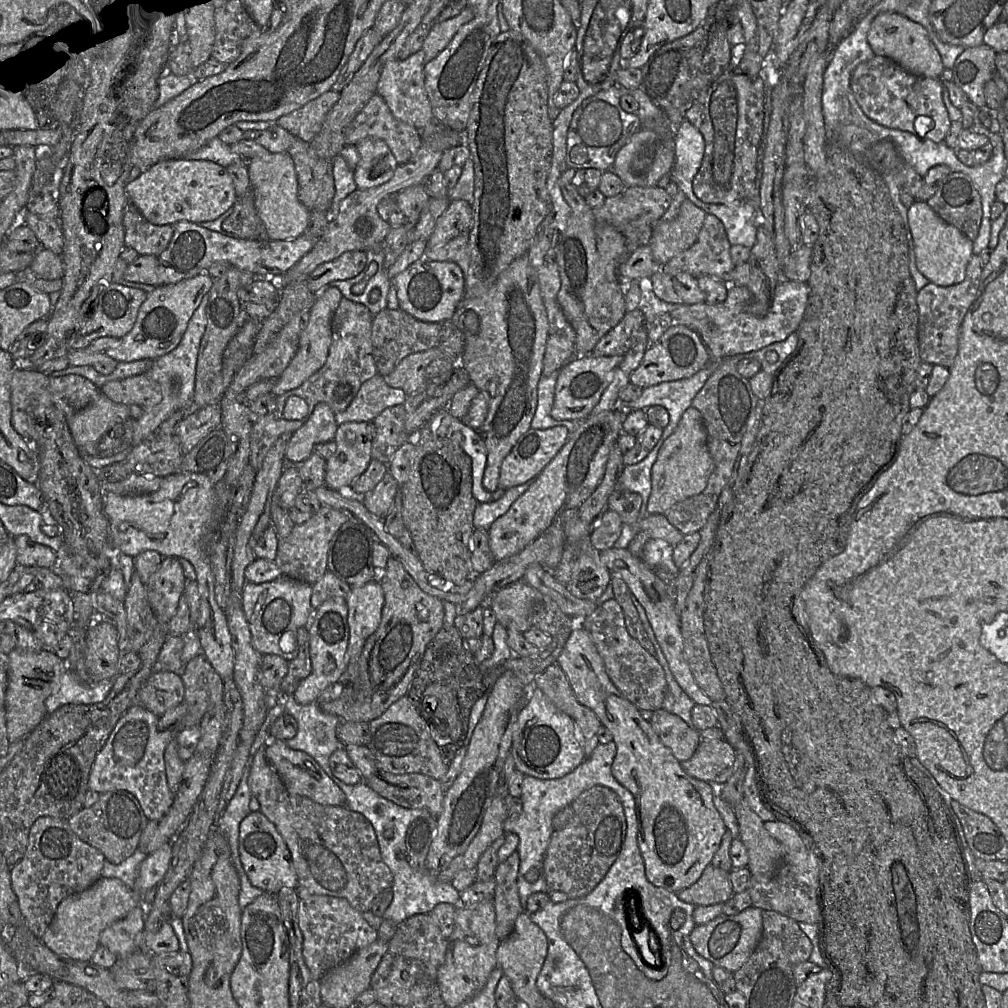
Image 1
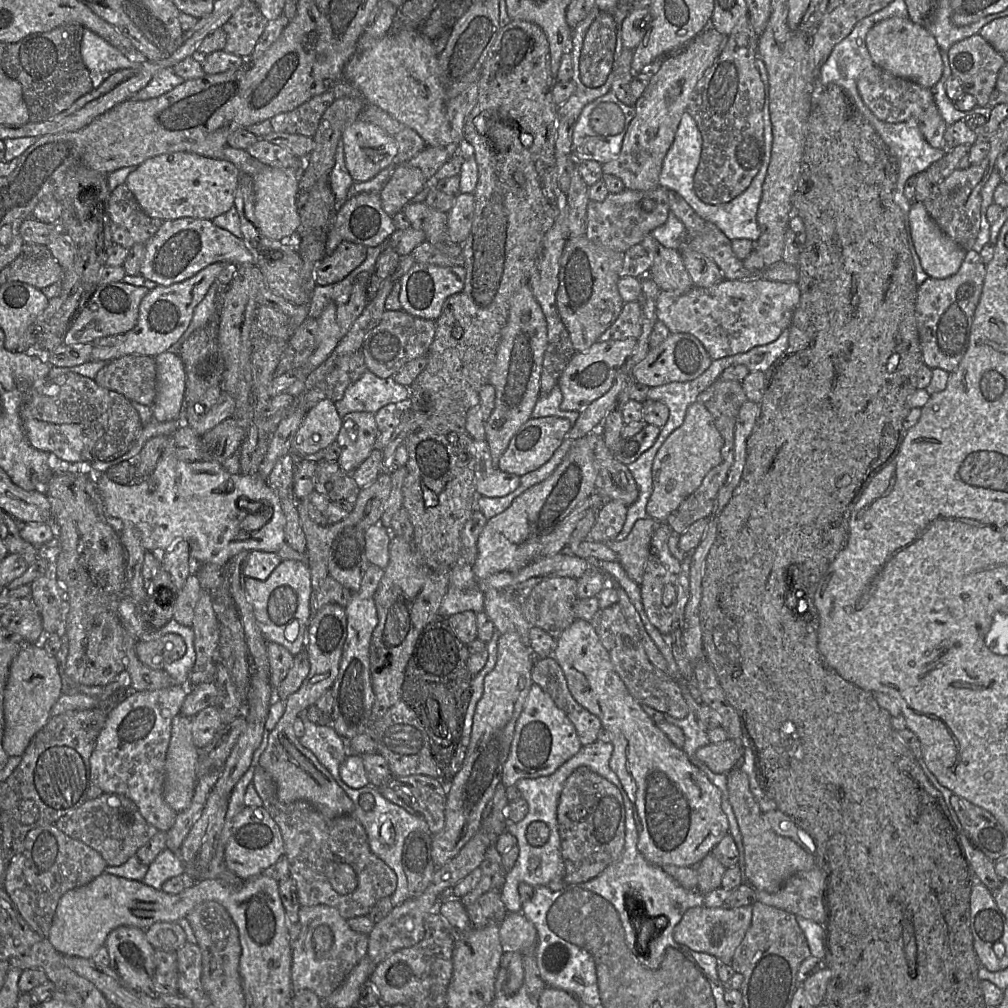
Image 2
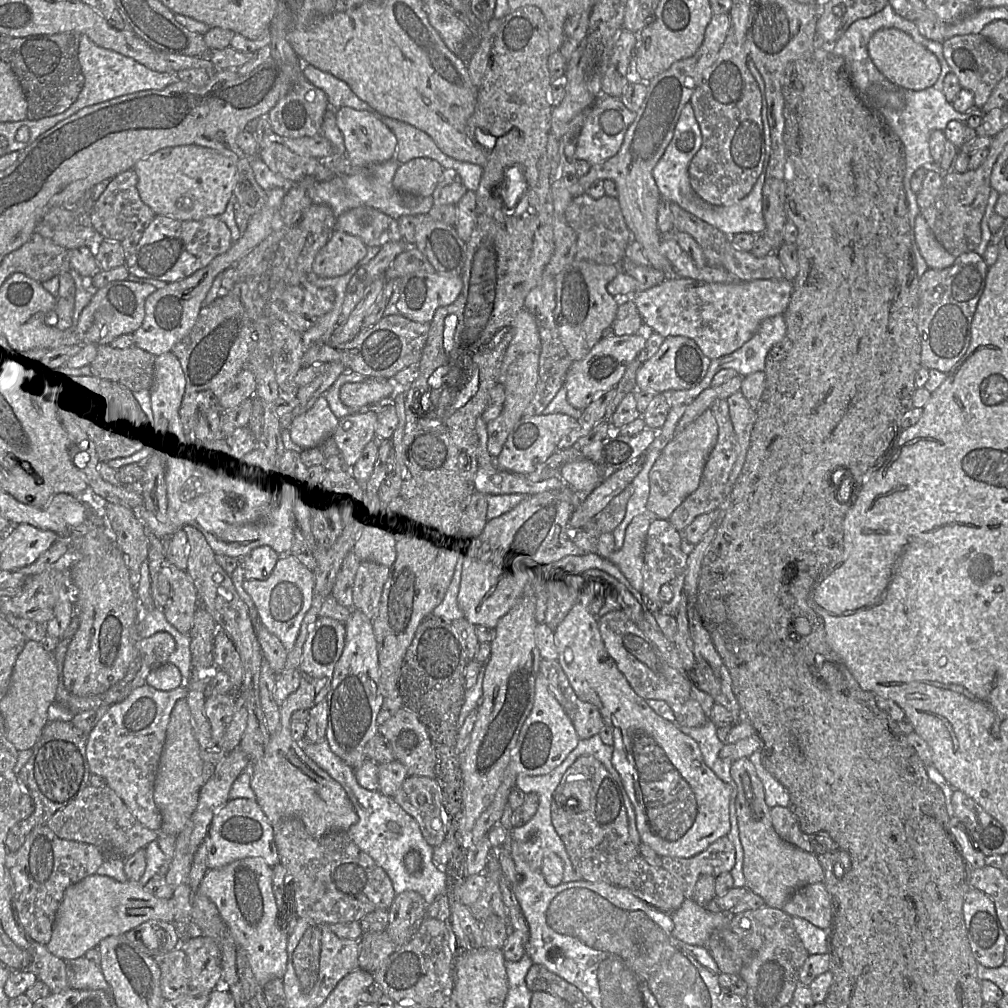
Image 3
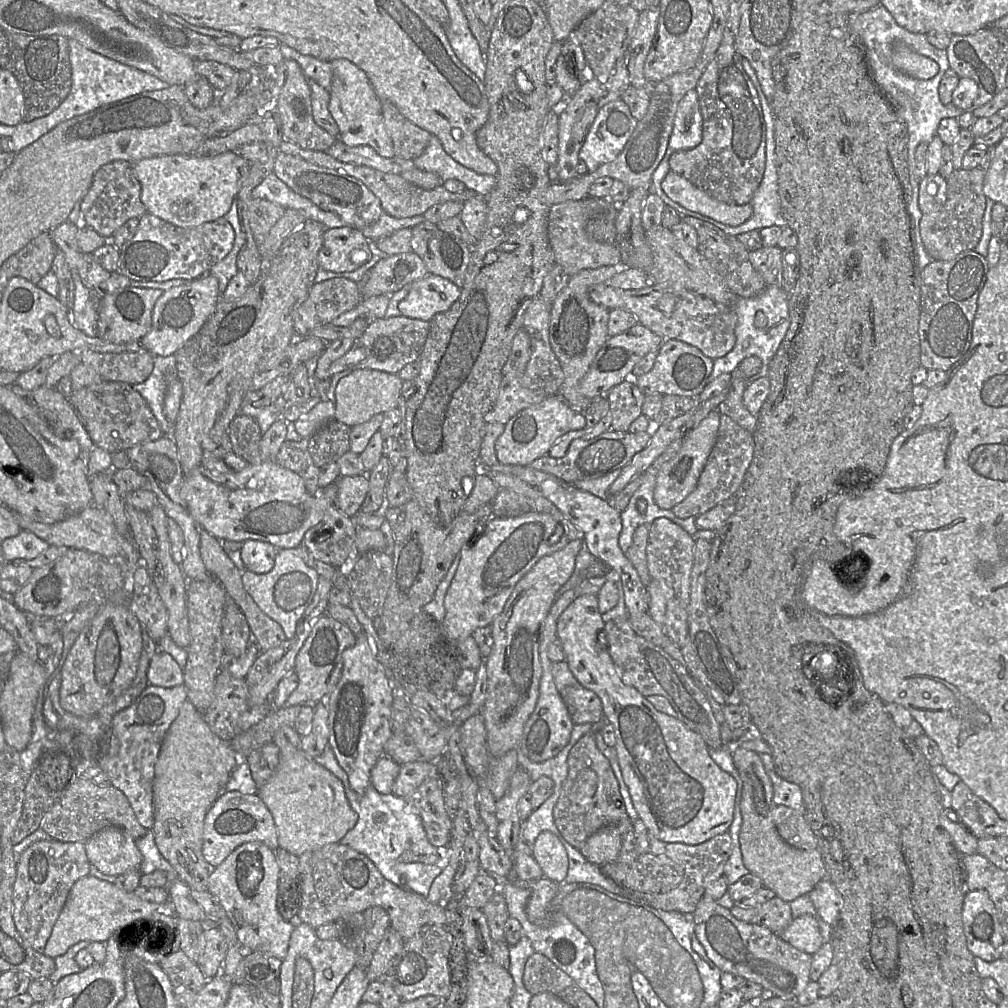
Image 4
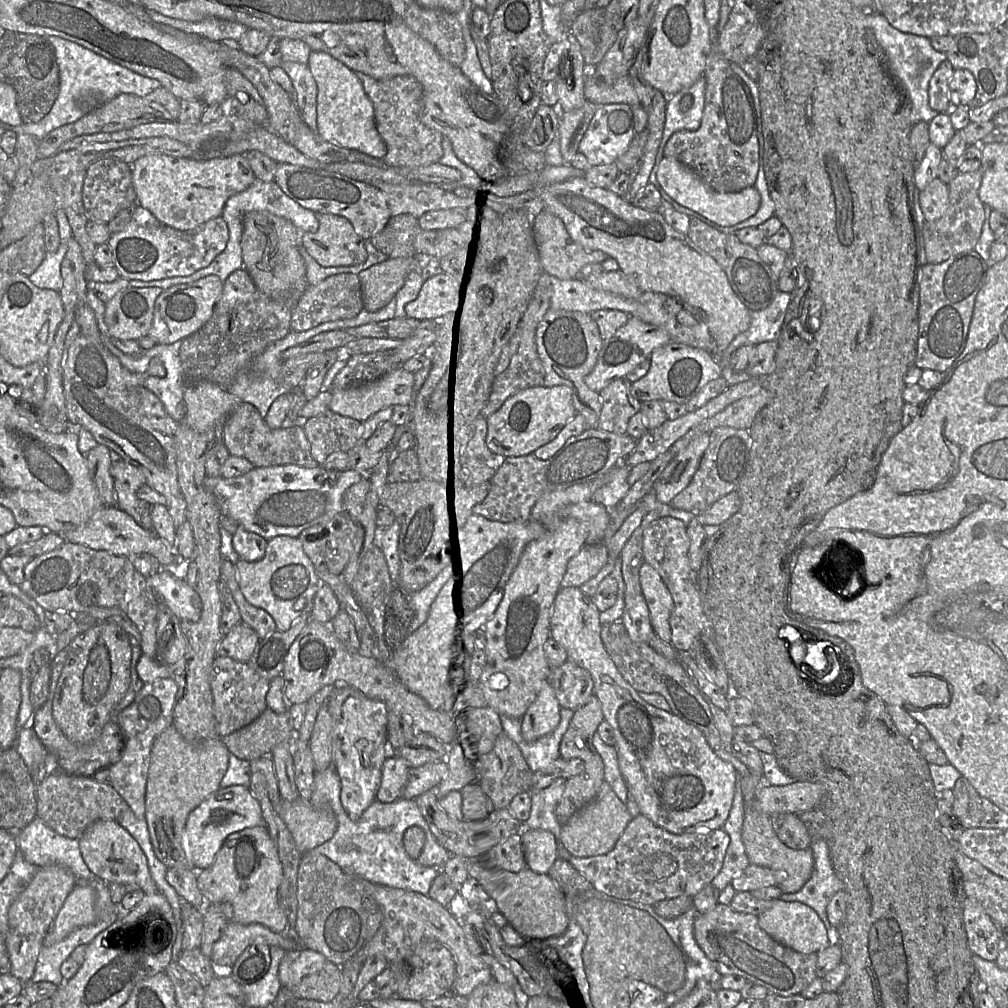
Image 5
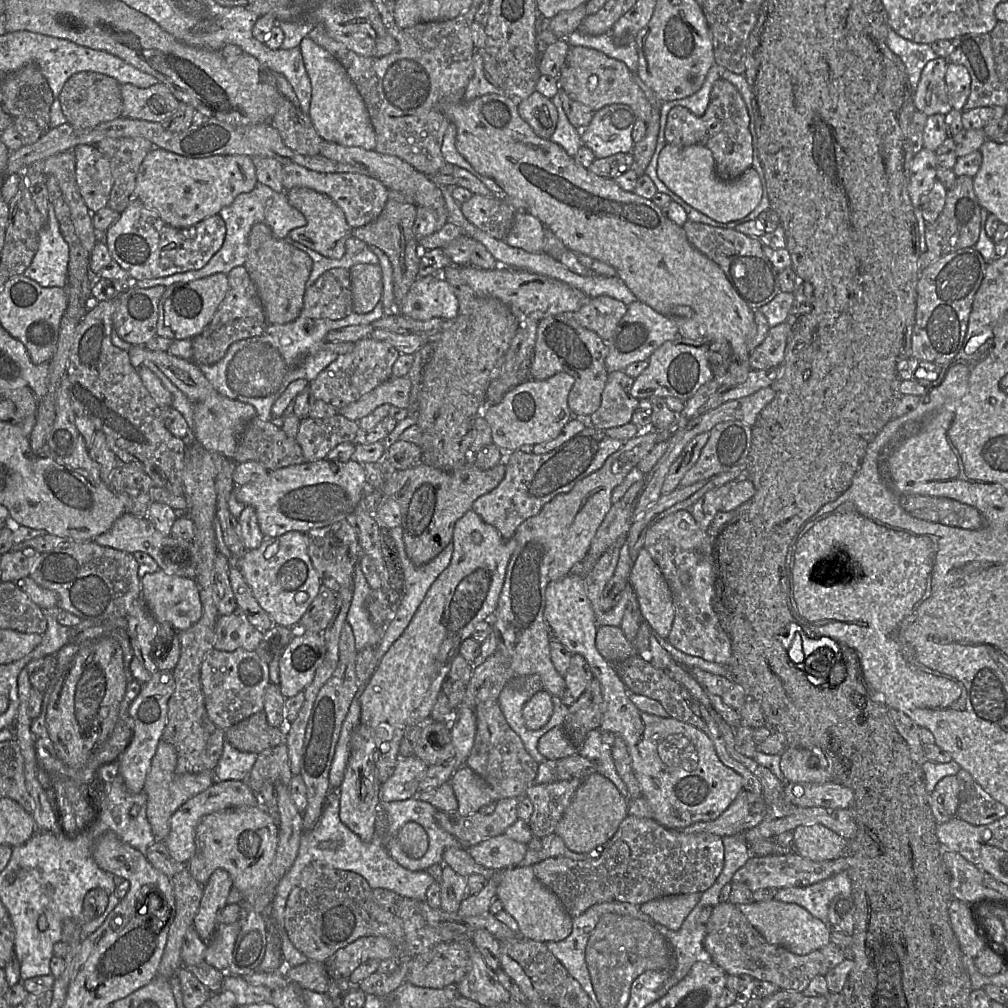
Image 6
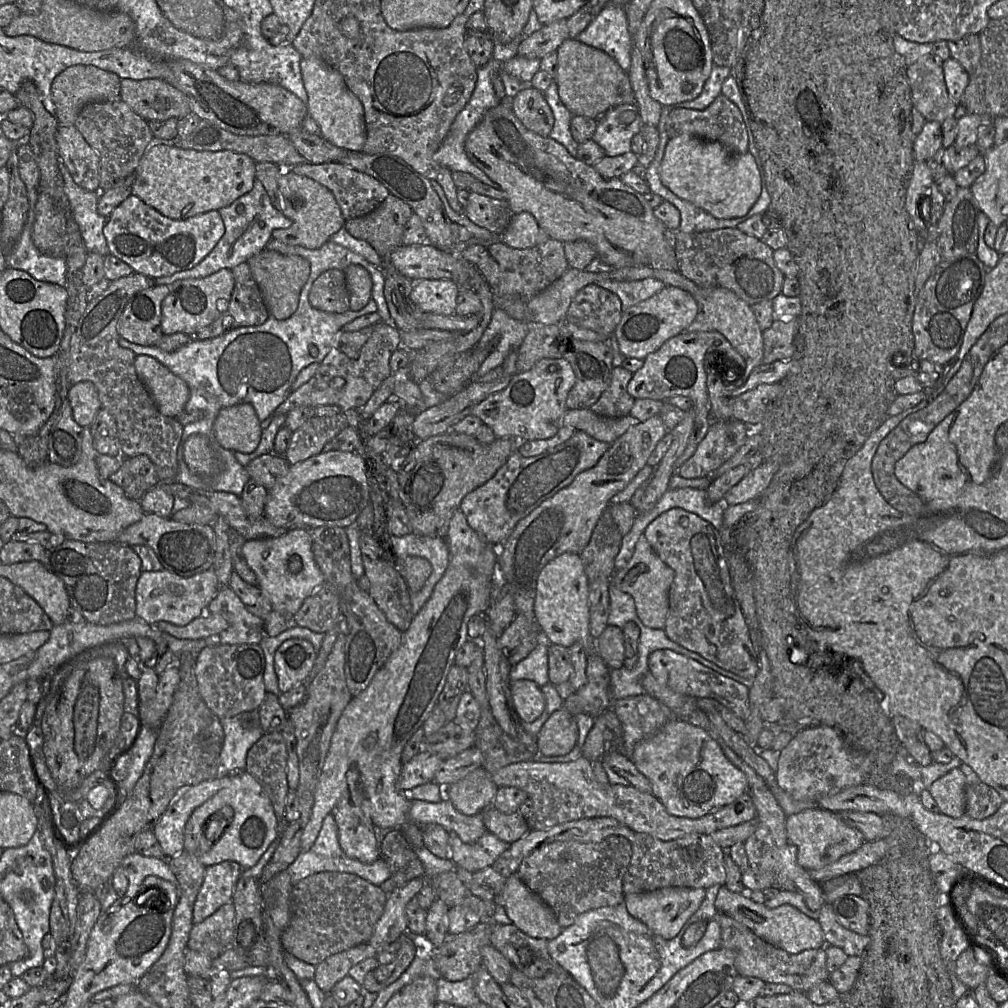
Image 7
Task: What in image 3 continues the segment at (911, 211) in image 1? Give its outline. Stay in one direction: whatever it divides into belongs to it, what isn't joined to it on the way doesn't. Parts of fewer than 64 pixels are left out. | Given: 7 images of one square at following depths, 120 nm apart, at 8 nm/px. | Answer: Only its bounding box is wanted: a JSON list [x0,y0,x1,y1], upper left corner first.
[914,213,956,269]

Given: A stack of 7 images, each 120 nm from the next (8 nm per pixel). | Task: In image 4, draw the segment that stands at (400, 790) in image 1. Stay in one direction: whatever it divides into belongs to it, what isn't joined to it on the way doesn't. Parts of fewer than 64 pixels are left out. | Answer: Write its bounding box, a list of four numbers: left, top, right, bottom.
[405,777,452,848]

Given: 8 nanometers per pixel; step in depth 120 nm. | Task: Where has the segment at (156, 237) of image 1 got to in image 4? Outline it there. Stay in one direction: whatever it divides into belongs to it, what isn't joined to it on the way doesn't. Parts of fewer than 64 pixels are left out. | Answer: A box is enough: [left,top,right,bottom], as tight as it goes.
[80,160,147,240]

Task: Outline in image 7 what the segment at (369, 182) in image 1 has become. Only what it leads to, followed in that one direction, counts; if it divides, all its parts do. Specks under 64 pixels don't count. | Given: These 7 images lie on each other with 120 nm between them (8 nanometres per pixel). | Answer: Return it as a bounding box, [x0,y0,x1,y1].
[300,57,366,152]

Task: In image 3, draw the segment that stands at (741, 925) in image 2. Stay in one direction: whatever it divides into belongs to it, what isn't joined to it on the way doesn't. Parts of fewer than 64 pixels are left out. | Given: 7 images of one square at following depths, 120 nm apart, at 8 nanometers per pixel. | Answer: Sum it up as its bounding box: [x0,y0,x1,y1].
[671,899,730,946]

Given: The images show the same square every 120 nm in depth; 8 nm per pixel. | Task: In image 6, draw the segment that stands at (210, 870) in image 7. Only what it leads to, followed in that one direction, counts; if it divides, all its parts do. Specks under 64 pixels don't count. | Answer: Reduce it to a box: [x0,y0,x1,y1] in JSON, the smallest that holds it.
[193,870,233,941]

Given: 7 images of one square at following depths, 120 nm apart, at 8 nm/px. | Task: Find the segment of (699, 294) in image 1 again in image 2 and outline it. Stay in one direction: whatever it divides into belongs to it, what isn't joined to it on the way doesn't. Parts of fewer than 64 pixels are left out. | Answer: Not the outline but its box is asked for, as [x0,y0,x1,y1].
[640,234,694,293]

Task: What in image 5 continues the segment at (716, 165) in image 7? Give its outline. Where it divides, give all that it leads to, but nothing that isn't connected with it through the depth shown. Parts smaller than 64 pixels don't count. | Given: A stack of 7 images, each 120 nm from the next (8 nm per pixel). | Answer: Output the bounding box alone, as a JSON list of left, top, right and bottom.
[657,157,761,226]

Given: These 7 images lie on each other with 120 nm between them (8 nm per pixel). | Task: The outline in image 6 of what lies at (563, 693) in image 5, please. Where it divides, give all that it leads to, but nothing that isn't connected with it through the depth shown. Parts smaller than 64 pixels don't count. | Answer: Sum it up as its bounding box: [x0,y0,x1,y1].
[560,654,593,707]

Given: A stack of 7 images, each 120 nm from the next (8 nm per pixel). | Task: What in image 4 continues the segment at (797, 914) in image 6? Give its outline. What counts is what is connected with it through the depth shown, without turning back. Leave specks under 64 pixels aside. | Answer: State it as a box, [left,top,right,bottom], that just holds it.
[779,915,824,955]

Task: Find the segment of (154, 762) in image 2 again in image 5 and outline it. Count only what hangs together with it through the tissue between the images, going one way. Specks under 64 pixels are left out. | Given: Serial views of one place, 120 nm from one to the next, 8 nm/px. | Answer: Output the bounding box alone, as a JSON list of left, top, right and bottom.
[110,678,177,818]

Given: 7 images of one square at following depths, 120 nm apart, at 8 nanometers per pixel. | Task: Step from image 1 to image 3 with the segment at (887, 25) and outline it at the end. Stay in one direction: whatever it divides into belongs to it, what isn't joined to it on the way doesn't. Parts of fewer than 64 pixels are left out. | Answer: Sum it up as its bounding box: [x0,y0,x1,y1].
[868,29,941,90]

